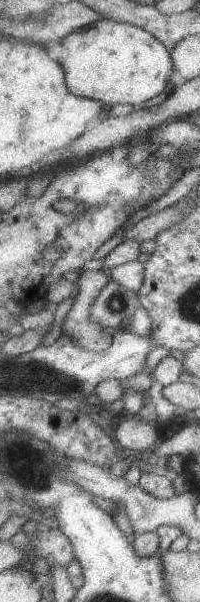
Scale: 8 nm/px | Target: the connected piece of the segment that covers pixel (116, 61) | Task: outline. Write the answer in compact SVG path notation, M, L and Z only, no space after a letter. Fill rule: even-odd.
M103 18L85 29L77 29L59 43L58 51L64 50L59 63L67 67L67 83L71 87L70 90L75 95L101 101L107 108L118 103L129 103L139 108L161 95L173 81L171 77L177 78L174 75L176 69L172 53L165 47L165 43L159 41L150 31L130 23Z

